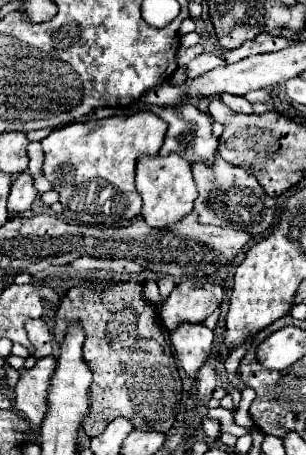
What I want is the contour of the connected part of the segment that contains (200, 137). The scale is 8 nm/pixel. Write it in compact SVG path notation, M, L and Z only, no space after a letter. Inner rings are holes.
M141 101L132 105L126 111L126 115L134 114L138 111L151 111L158 115L160 119L164 119L168 123L168 133L164 137L164 145L160 149L162 155L168 155L172 151L184 155L184 159L188 159L190 163L194 161L204 161L204 163L212 163L212 155L216 153L218 147L218 139L210 133L212 129L212 119L202 113L200 109L196 109L194 105L178 105L178 107L154 107Z

